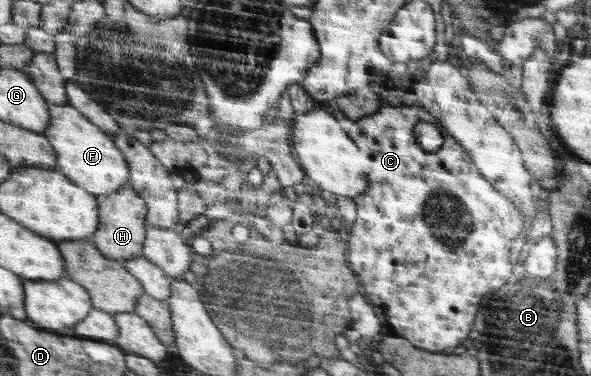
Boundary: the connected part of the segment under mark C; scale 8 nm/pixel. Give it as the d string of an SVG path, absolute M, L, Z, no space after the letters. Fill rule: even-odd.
M402 104L381 106L372 115L348 122L348 128L350 129L350 137L360 147L360 154L369 176L369 188L361 196L353 198L358 217L351 225L350 265L354 267L354 273L361 277L362 285L364 285L363 291L366 291L366 295L370 299L369 303L375 307L376 313L381 316L385 325L388 323L386 327L394 329L392 333L407 339L412 345L420 349L434 353L450 354L453 350L452 347L456 351L456 347L462 345L464 339L468 337L468 333L472 329L472 323L474 323L474 317L477 317L478 308L485 297L506 285L506 281L512 273L512 263L510 263L510 257L508 257L508 243L514 241L514 237L518 237L518 233L522 229L522 217L514 209L512 201L505 194L500 195L495 187L496 191L492 189L491 182L482 177L484 174L476 169L464 146L456 138L450 137L447 132L442 131L438 119L429 110L422 109L420 106ZM418 123L430 123L438 127L438 131L442 135L442 141L444 141L438 150L434 152L426 151L418 146L418 142L414 138L414 125L418 125Z

